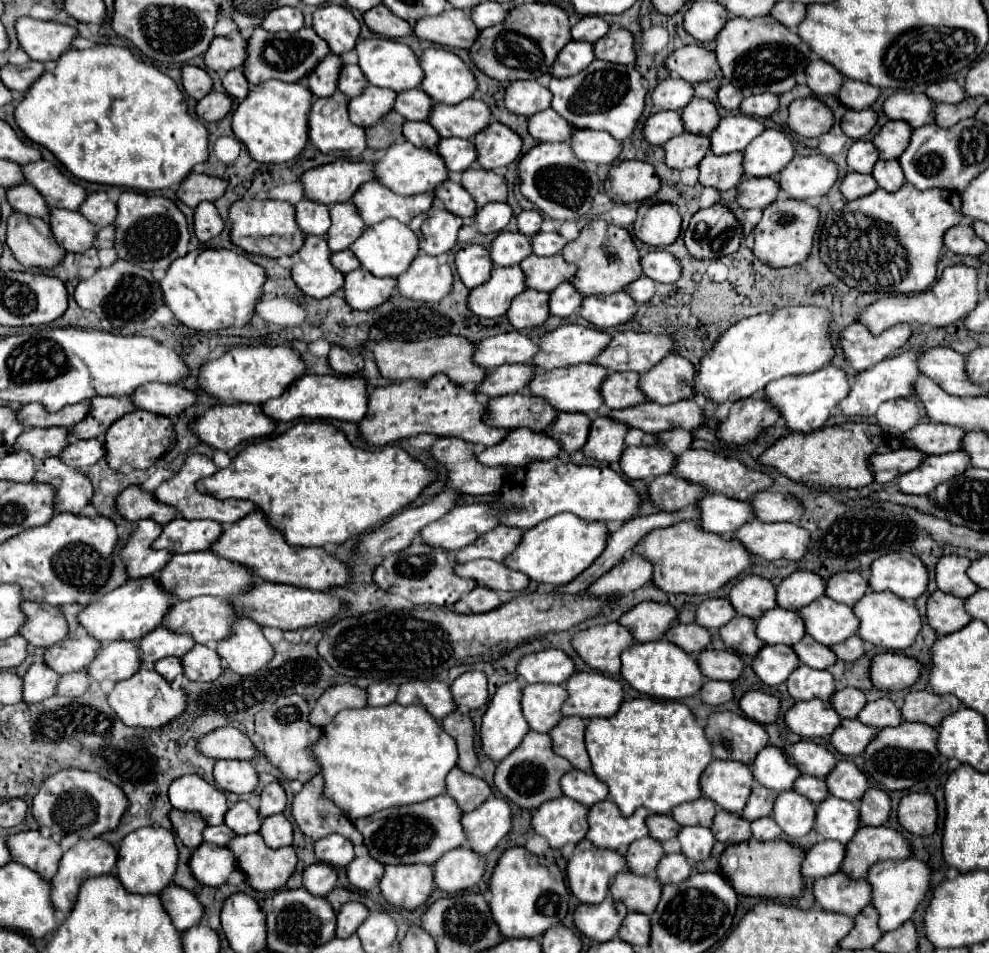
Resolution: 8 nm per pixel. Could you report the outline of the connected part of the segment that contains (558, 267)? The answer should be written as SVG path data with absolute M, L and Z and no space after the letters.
M530 255L520 263L520 269L524 271L526 287L538 291L552 291L552 287L570 281L570 277L576 273L576 267L566 263L562 255L552 257Z

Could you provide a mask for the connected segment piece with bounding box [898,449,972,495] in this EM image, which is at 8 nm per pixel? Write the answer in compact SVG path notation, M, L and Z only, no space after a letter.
M962 449L944 455L930 455L918 469L904 473L898 479L898 487L902 493L928 495L940 483L946 483L956 475L962 475L970 467L972 467L970 455Z

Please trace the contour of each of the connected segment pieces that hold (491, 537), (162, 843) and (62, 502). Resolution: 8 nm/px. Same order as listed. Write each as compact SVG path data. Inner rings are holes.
M498 525L494 531L488 531L488 535L482 535L480 539L476 539L476 543L462 547L456 553L456 559L458 563L466 563L472 559L484 559L484 557L504 561L520 545L522 535L524 531L520 531L518 527Z
M142 827L132 831L124 837L118 847L118 861L116 861L116 877L128 891L140 895L158 895L168 883L172 883L172 875L178 863L178 849L174 843L174 833L166 829Z
M60 457L40 461L34 481L52 483L58 489L56 511L80 513L92 501L92 481L82 471L62 463Z

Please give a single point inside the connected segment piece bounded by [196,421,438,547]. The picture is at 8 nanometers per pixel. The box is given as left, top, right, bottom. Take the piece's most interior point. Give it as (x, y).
(311, 482)

